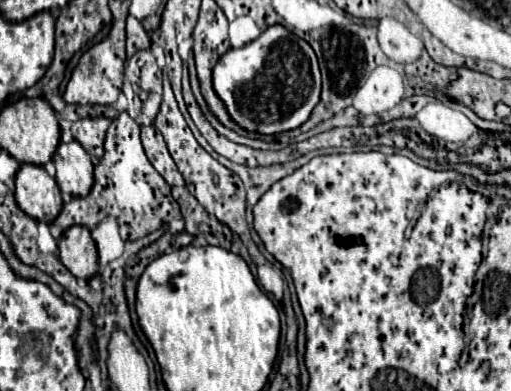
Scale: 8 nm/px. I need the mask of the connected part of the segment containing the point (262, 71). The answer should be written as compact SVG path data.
M271 25L255 41L239 49L229 49L225 55L221 55L221 59L213 69L213 87L215 93L221 97L221 101L225 103L233 121L237 121L247 131L273 135L273 133L297 129L309 119L313 107L319 103L321 73L315 51L305 39L297 37L283 25Z

